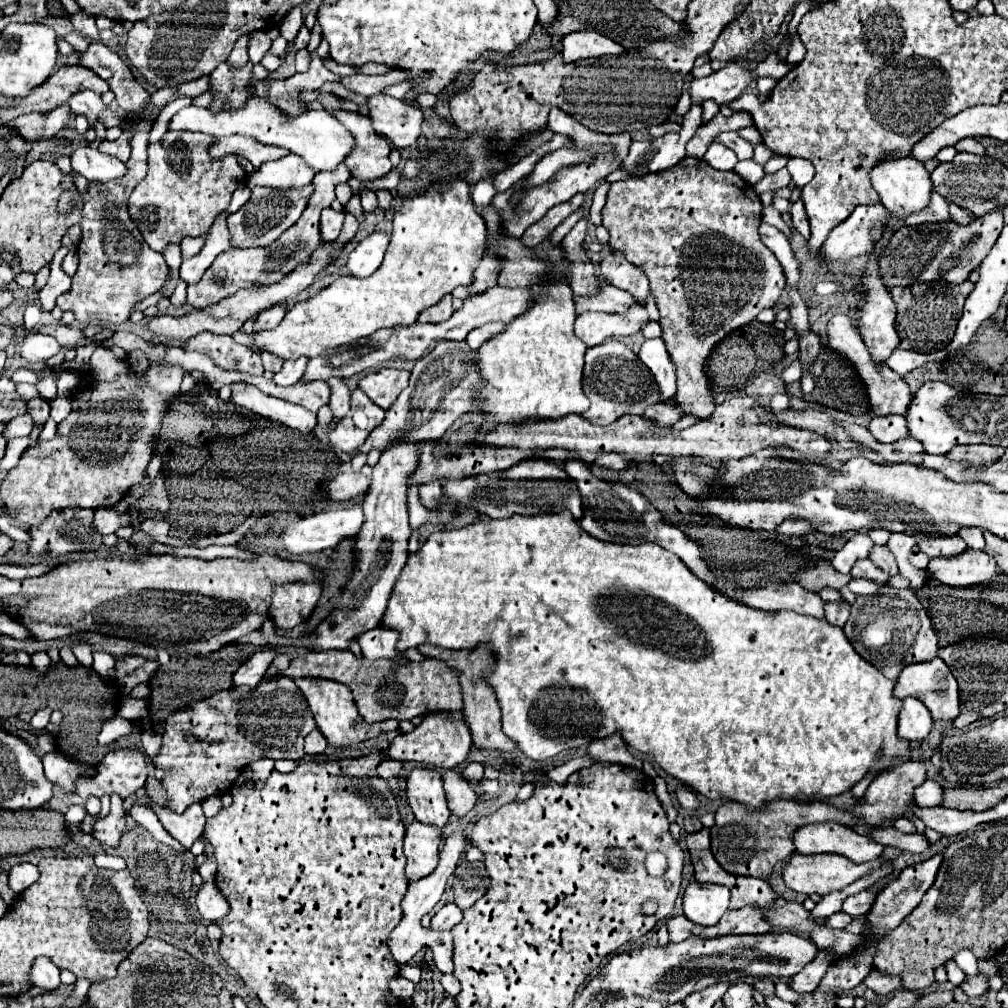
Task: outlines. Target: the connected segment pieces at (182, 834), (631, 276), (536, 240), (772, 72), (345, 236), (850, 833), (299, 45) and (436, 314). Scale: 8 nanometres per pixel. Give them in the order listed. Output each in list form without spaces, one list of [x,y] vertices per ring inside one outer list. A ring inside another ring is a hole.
[[[152,801],[151,806],[153,811],[158,814],[158,820],[162,822],[162,826],[188,850],[204,832],[206,816],[204,816],[200,804],[192,804],[184,814],[170,812],[170,810],[166,810]]]
[[[608,254],[600,264],[600,274],[612,286],[630,292],[640,306],[648,304],[648,278],[638,266],[634,268],[634,264],[630,264],[626,258]]]
[[[576,194],[570,202],[564,202],[564,204],[558,204],[554,208],[550,208],[550,212],[538,220],[538,224],[532,224],[520,238],[520,242],[528,248],[534,248],[534,244],[540,244],[542,240],[546,240],[546,236],[564,220],[568,218],[584,200],[584,194]]]
[[[772,52],[764,62],[758,62],[756,68],[754,68],[754,74],[760,78],[760,76],[770,76],[770,78],[782,78],[790,72],[790,64],[786,60],[780,60],[780,56],[776,52]]]
[[[346,214],[344,228],[342,228],[342,232],[340,232],[340,238],[334,242],[334,246],[336,246],[336,248],[344,248],[346,244],[350,244],[350,242],[354,240],[356,232],[358,232],[358,222],[356,222],[356,218],[354,218],[352,214]]]
[[[836,822],[808,824],[794,834],[796,852],[800,854],[840,854],[852,862],[878,860],[884,846]]]
[[[302,26],[302,28],[300,28],[300,32],[298,32],[298,36],[296,36],[296,40],[294,40],[292,44],[288,44],[288,54],[290,54],[290,52],[298,52],[298,50],[306,48],[306,46],[308,46],[308,42],[310,42],[310,28]]]
[[[444,296],[436,306],[424,310],[420,316],[418,316],[418,322],[420,324],[436,324],[436,322],[444,322],[448,320],[450,316],[454,314],[452,310],[452,296]]]

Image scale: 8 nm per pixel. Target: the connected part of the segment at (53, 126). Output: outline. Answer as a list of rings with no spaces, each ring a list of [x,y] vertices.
[[[60,106],[60,108],[52,110],[50,114],[34,112],[34,114],[18,116],[16,120],[8,122],[6,126],[10,130],[16,130],[18,136],[22,136],[24,140],[32,142],[32,140],[42,140],[42,138],[52,138],[58,130],[62,130],[68,124],[70,124],[70,108]]]

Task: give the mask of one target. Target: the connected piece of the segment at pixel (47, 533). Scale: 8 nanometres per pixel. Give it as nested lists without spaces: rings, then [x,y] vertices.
[[[64,508],[64,510],[54,510],[40,526],[30,528],[32,542],[30,546],[30,556],[64,556],[70,552],[82,552],[82,550],[100,550],[102,548],[102,536],[94,530],[92,524],[94,512],[88,508]]]

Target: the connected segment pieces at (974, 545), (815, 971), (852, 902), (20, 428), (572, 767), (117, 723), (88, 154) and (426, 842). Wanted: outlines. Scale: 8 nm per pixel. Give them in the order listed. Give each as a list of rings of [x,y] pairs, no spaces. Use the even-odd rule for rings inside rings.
[[[962,528],[958,536],[972,548],[972,550],[984,550],[984,536],[980,528]]]
[[[820,950],[818,952],[818,958],[812,962],[812,964],[806,964],[806,968],[792,976],[788,986],[798,992],[798,994],[804,994],[804,992],[814,992],[814,988],[820,984],[822,976],[826,974],[828,966],[830,966],[830,960],[834,958],[832,952],[826,952],[826,950]]]
[[[868,888],[864,892],[858,892],[856,896],[850,896],[844,902],[842,910],[846,910],[850,916],[866,916],[870,912],[876,896],[878,896],[878,890],[874,890],[874,888]]]
[[[18,416],[10,422],[10,426],[6,428],[4,436],[6,438],[16,438],[16,436],[28,436],[32,430],[32,416]]]
[[[584,756],[574,758],[574,760],[570,760],[570,762],[566,762],[566,764],[558,766],[558,768],[554,768],[554,770],[550,770],[546,776],[548,776],[550,780],[554,780],[556,784],[566,784],[568,776],[574,774],[574,772],[578,772],[582,766],[590,766],[590,760],[584,758]]]
[[[114,716],[102,726],[102,732],[98,734],[98,742],[108,746],[112,744],[112,740],[118,740],[122,736],[130,736],[130,722],[122,716]]]
[[[82,144],[74,154],[72,154],[72,168],[74,172],[82,174],[86,180],[98,180],[98,182],[108,182],[114,178],[120,178],[126,174],[126,166],[108,154],[102,154],[100,150]]]
[[[418,820],[408,824],[404,838],[404,854],[408,858],[406,864],[408,880],[424,878],[436,870],[440,840],[442,840],[440,828],[426,826]]]

